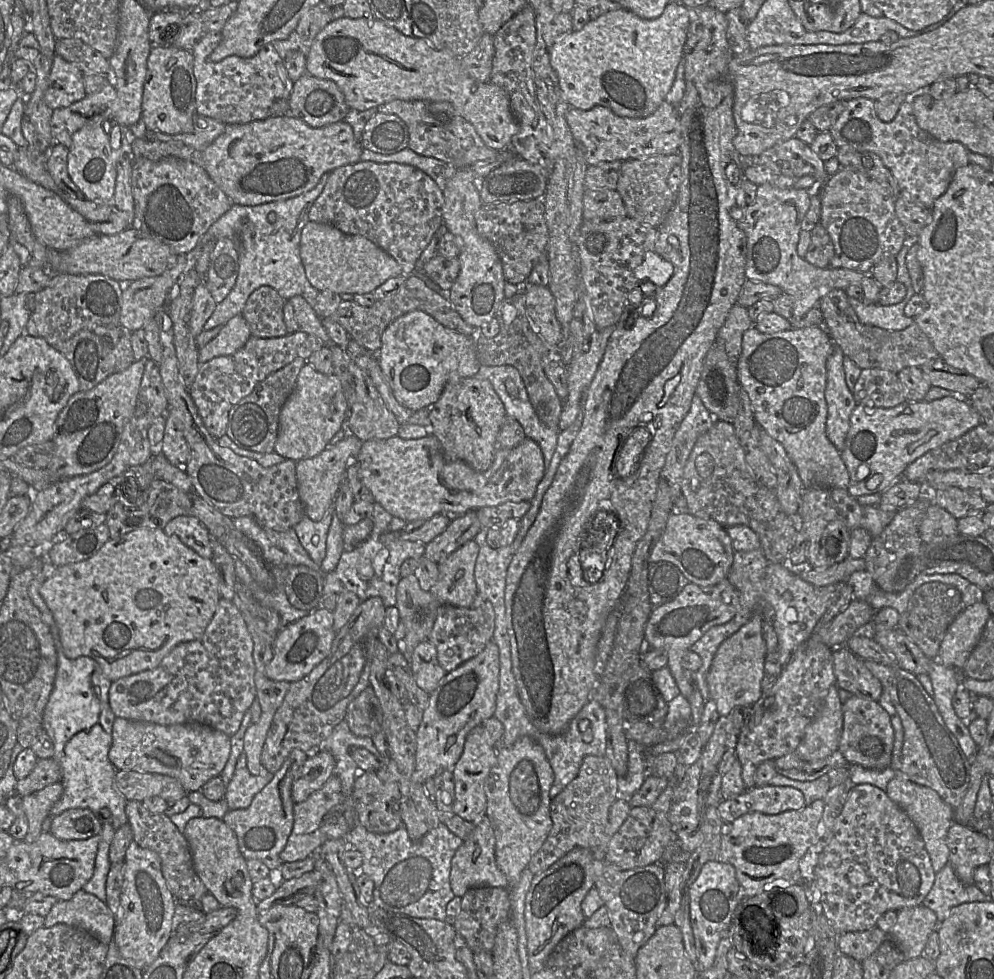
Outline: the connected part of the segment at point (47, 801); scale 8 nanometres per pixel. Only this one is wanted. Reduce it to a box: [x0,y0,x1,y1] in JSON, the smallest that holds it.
[22,782,63,842]

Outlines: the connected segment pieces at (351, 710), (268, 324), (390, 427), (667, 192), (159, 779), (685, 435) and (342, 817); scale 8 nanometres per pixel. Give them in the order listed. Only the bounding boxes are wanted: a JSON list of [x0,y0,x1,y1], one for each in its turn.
[[345,685,383,737],[242,286,288,338],[345,338,400,442],[616,153,681,228],[116,770,188,806],[660,394,715,503],[280,774,359,862]]

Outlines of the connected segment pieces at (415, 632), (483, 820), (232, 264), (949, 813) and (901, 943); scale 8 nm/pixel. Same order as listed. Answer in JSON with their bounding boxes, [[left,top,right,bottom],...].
[[395,574,440,663],[450,815,508,898],[205,238,239,303],[885,773,954,873],[888,904,939,959]]

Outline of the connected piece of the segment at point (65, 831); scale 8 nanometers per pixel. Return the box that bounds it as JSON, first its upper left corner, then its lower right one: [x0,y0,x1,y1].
[50,808,103,840]

